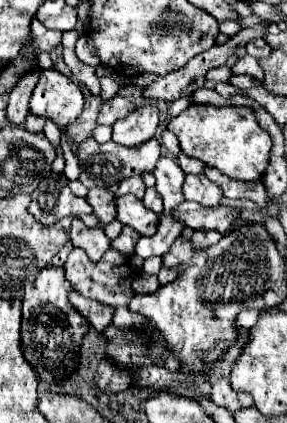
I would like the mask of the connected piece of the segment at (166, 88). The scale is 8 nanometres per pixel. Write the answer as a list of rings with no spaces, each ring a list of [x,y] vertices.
[[[263,21],[263,23],[255,25],[255,27],[241,29],[241,31],[239,31],[237,35],[233,35],[227,43],[215,45],[215,47],[207,49],[205,53],[199,53],[199,57],[193,57],[183,69],[179,69],[179,71],[175,71],[175,73],[169,73],[169,75],[163,75],[163,77],[157,77],[149,87],[145,87],[143,95],[145,95],[147,99],[163,99],[163,101],[175,101],[175,99],[179,99],[179,97],[183,97],[183,95],[193,95],[193,91],[197,91],[199,87],[203,87],[203,83],[205,83],[205,73],[207,73],[209,69],[219,67],[219,65],[225,65],[227,57],[233,55],[235,49],[247,45],[247,43],[249,43],[251,39],[255,39],[255,37],[263,37],[263,35],[269,31],[269,25],[271,25],[271,21]]]

